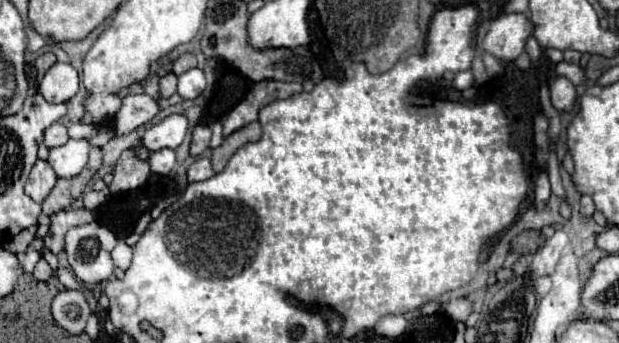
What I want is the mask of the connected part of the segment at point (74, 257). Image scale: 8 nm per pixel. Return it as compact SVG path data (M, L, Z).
M96 221L70 229L66 235L66 257L76 277L84 283L108 281L114 273L110 251L116 243L116 235Z

